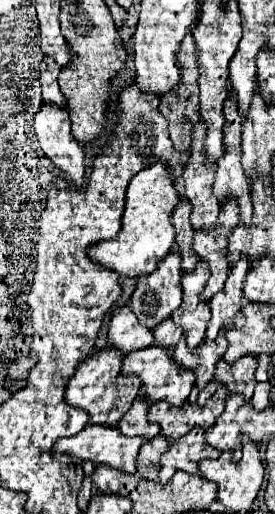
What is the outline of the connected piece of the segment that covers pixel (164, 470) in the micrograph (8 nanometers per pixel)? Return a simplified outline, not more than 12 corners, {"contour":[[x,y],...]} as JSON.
{"contour":[[194,428],[172,442],[160,458],[158,480],[176,470],[198,472],[208,456],[204,430]]}

